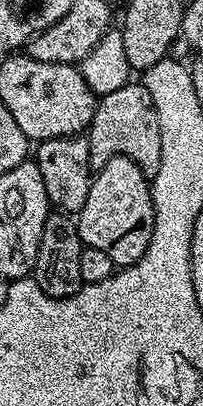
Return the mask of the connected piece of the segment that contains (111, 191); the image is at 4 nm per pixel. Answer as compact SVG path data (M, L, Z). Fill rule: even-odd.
M111 159L102 169L92 174L87 191L87 203L83 203L81 212L76 214L75 220L82 246L99 247L99 251L111 255L114 266L134 265L147 251L147 243L151 243L151 233L155 227L155 207L150 178L145 177L143 171L131 159Z

